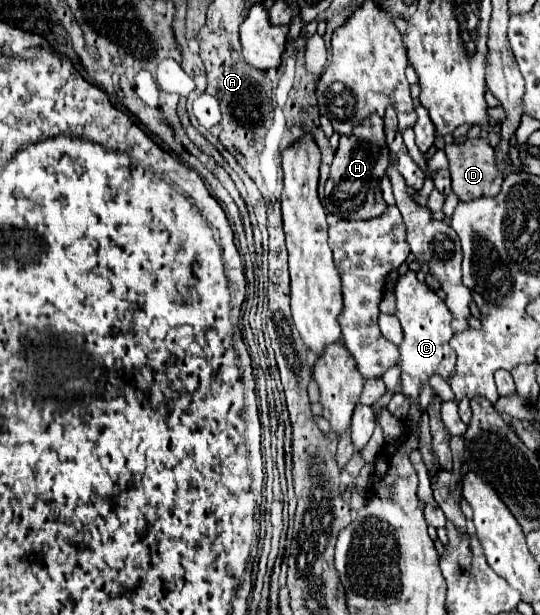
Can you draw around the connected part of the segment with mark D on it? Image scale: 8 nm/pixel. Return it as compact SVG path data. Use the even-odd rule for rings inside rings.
M472 138L466 140L464 144L446 144L446 156L450 162L450 174L452 174L452 190L462 202L470 202L474 198L484 198L484 196L494 196L500 192L504 174L494 168L494 148L484 140L484 138Z

